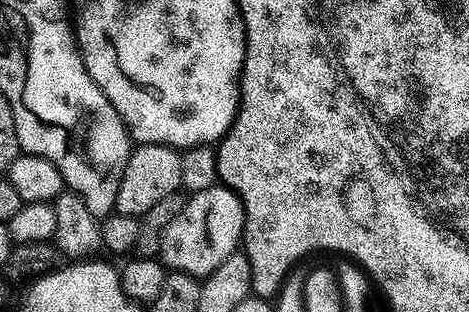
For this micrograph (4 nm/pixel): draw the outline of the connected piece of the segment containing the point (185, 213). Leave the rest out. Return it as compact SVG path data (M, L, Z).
M211 184L203 190L195 190L187 197L180 216L176 216L164 230L160 261L179 274L191 274L199 280L207 278L239 249L243 228L242 201L229 186Z

